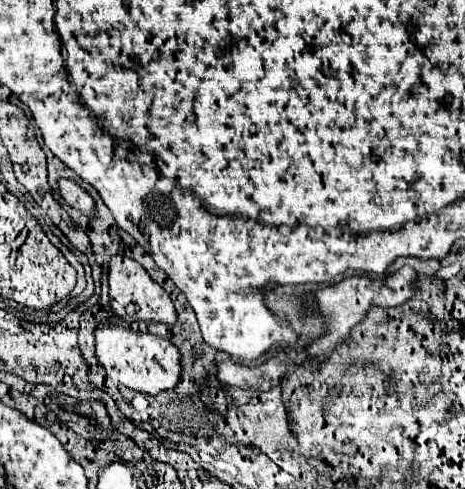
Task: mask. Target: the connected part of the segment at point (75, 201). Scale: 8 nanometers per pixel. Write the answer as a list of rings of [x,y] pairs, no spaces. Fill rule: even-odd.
[[[61,178],[57,186],[59,186],[59,196],[65,200],[65,204],[69,204],[71,208],[79,210],[89,218],[95,218],[95,200],[89,196],[85,188],[81,188],[77,182],[67,178]]]

